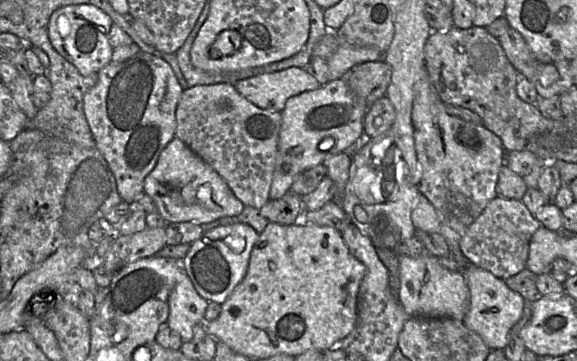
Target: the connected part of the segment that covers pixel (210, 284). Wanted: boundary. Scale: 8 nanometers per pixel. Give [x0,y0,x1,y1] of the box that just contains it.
[182,223,259,305]

